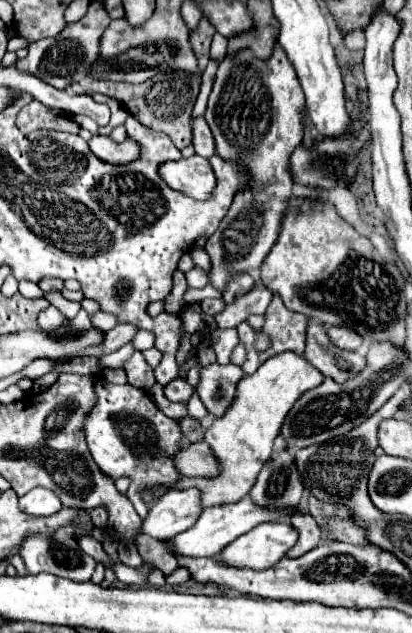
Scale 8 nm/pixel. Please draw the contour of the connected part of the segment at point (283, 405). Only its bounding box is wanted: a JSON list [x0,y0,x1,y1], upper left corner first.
[141,351,323,507]

